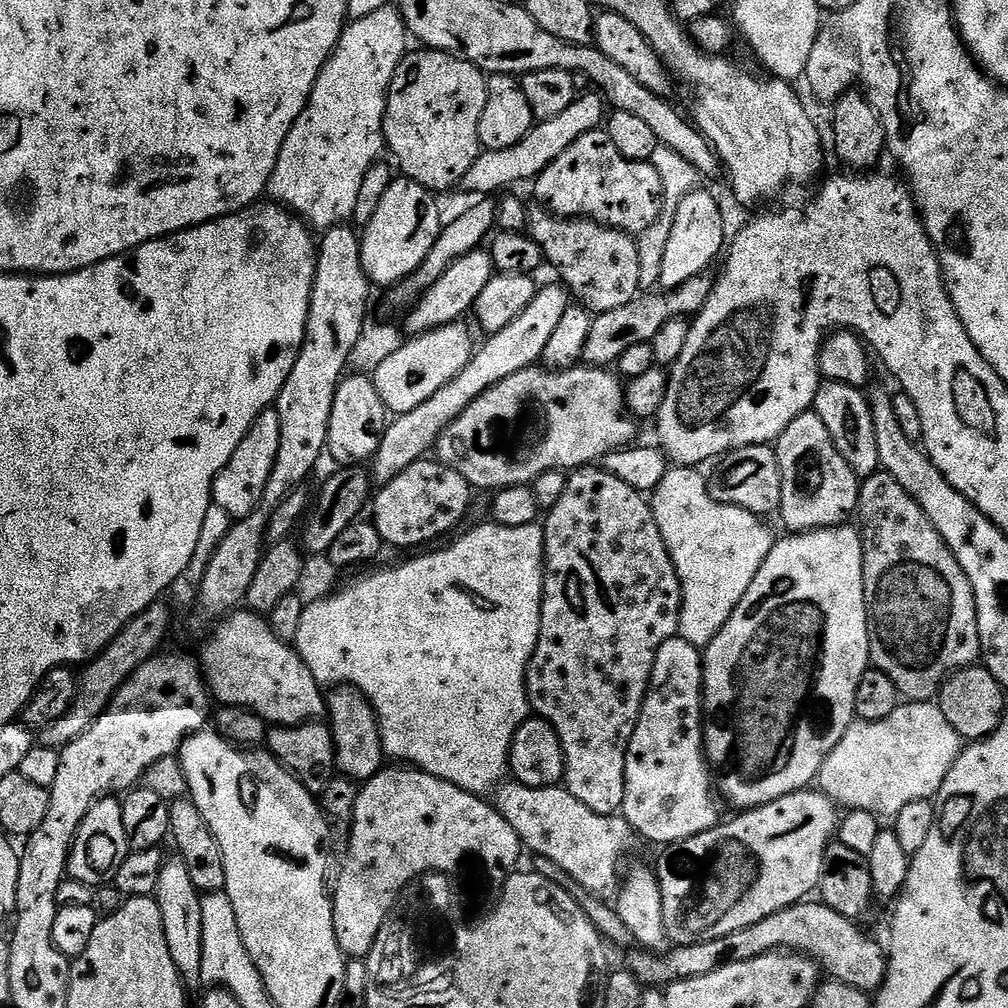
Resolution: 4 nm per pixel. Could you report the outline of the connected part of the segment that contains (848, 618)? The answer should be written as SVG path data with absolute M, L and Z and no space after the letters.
M837 526L819 528L817 532L798 532L785 535L785 540L777 539L773 543L768 557L762 562L762 570L754 574L750 590L742 597L742 602L730 614L730 622L718 630L714 642L703 649L704 657L704 756L712 769L715 787L725 801L728 800L736 810L757 808L766 802L774 802L786 794L803 792L808 784L817 779L834 746L842 742L842 734L857 719L854 698L858 694L858 682L862 674L870 667L870 634L868 633L868 611L864 593L864 543L860 537L859 527Z

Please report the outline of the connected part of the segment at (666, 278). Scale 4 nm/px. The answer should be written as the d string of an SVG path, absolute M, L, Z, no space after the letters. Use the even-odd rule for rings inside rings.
M702 191L686 194L674 214L673 229L662 259L661 289L671 290L682 286L682 282L690 282L690 278L705 275L708 267L715 262L716 255L725 251L724 216L720 213L720 204L710 193Z

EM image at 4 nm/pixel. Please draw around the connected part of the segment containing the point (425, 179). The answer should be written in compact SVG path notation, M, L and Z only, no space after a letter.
M435 50L419 51L409 51L392 79L384 117L384 142L387 151L392 151L391 159L395 167L399 171L401 168L404 171L401 173L407 179L418 182L433 194L441 194L450 191L455 184L457 187L463 181L466 170L470 170L480 156L482 149L478 138L478 122L486 107L488 82L485 73L461 56Z

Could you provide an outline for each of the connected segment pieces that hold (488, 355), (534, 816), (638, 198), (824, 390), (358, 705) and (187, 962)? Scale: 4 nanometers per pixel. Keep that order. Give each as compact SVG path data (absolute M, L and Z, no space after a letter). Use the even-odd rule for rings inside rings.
M553 282L545 287L543 285L537 289L534 301L530 302L526 310L510 326L491 333L481 348L479 345L470 362L459 374L442 386L441 390L431 395L426 402L422 402L421 406L395 417L385 427L382 442L379 443L378 450L370 461L373 485L389 484L391 480L398 478L398 474L402 474L402 470L425 459L450 422L470 402L474 402L474 398L480 397L503 378L537 365L543 359L544 350L550 342L551 335L554 334L555 327L558 326L559 319L563 317L571 302L568 290L562 284Z
M504 782L499 785L500 801L498 807L500 813L514 826L518 834L521 845L532 852L537 852L540 856L545 856L552 864L557 864L570 879L576 884L581 884L592 896L615 897L620 891L622 883L622 868L620 863L624 860L624 855L632 848L634 833L632 827L628 825L623 815L603 816L594 814L590 806L578 802L574 794L570 794L567 788L557 786L555 788L528 788L524 784L515 782Z
M597 130L590 134L582 134L570 150L558 154L546 170L537 176L534 181L536 196L541 205L553 216L565 218L583 218L597 220L607 228L621 228L629 234L639 234L646 230L655 219L658 218L661 208L661 196L663 194L662 178L658 171L646 160L627 160L618 154L618 146L610 142L607 131Z
M824 380L816 392L814 411L818 418L822 418L826 430L830 430L830 438L838 454L846 458L846 466L850 466L856 476L863 478L881 471L878 441L874 439L872 407L868 404L868 396L861 389L846 386L842 382Z
M351 684L333 687L326 696L326 720L332 730L336 768L344 771L341 773L345 777L356 782L377 776L385 767L386 757L380 737L380 724L376 720L376 712L372 709L371 702Z
M179 858L165 859L162 874L158 874L158 886L154 893L158 910L162 910L162 930L166 930L166 946L178 974L184 980L185 989L202 984L202 894L186 871L186 862Z

